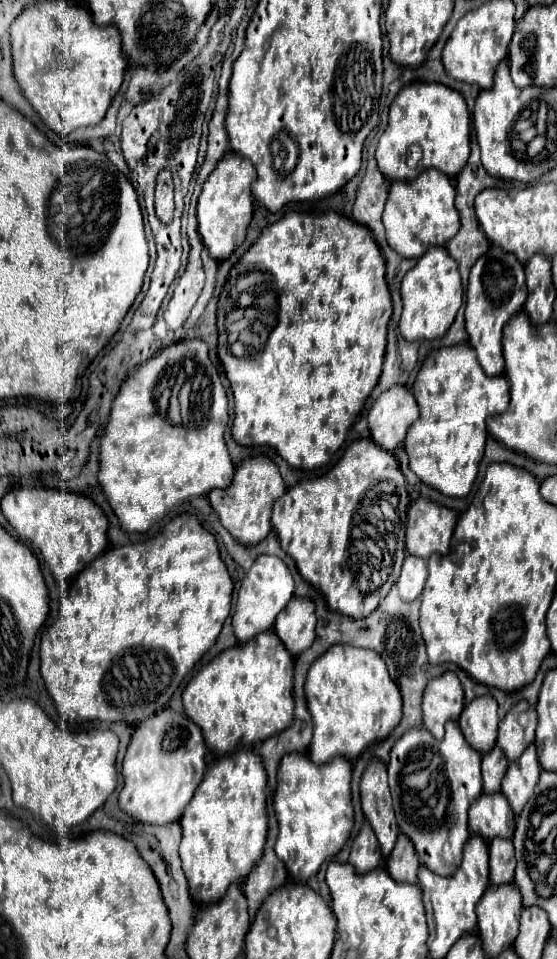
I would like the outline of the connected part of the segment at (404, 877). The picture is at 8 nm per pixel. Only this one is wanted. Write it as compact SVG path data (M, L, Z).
M399 833L395 849L387 857L387 869L395 881L417 883L419 857L415 853L415 847L411 845L411 839L407 839L403 833Z

